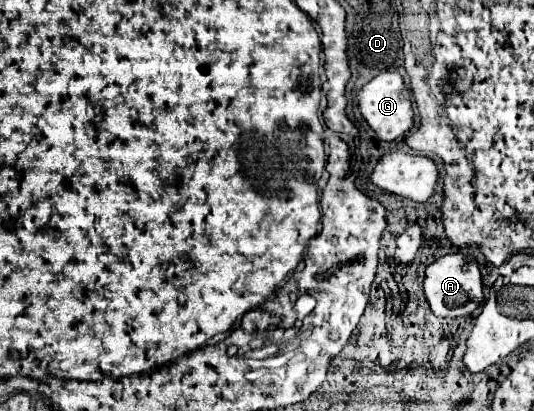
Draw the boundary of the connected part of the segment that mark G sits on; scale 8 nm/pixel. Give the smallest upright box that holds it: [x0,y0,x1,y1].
[358,71,414,141]

